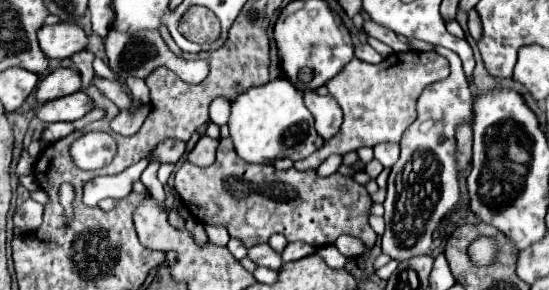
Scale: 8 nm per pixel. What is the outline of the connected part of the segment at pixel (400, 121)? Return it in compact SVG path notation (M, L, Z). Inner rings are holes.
M404 51L392 53L378 65L370 65L358 59L352 59L334 79L326 83L330 95L336 99L344 113L344 123L340 133L332 139L324 141L324 145L302 161L296 161L294 167L298 171L318 169L326 157L344 155L348 151L356 151L364 145L374 147L382 141L400 141L404 131L416 121L416 99L422 89L434 81L446 79L450 73L448 61L434 51Z

